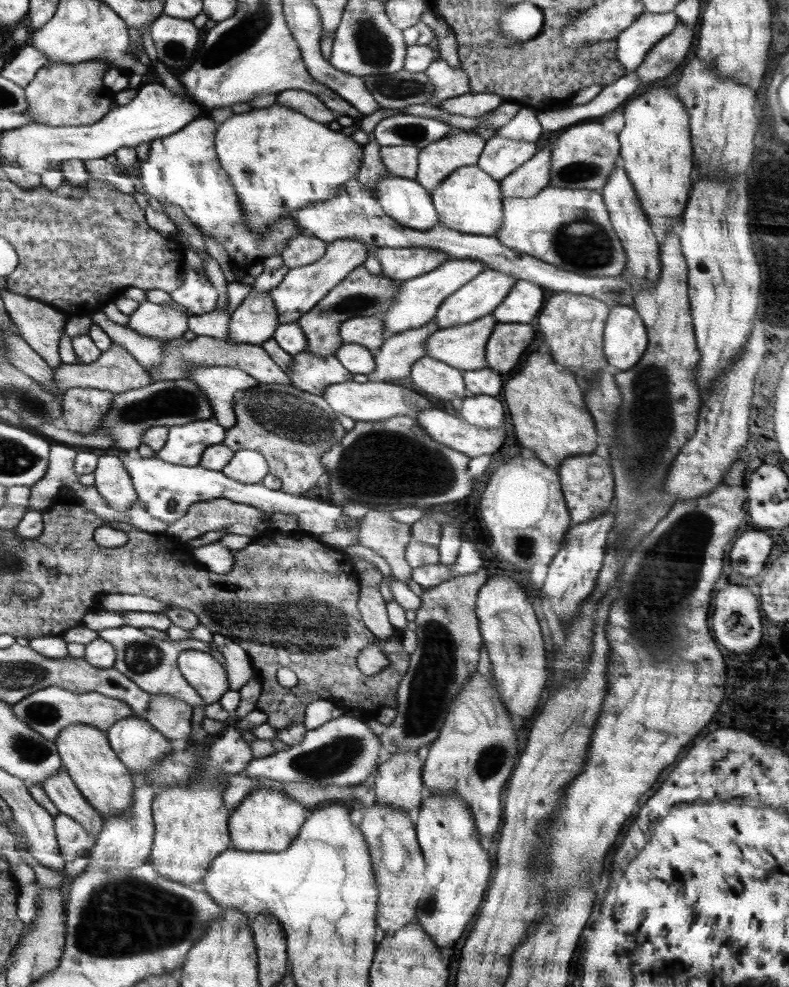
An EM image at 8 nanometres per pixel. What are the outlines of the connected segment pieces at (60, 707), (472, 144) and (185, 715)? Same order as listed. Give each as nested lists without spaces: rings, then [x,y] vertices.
[[[54,685],[41,688],[27,696],[26,699],[12,704],[12,710],[20,720],[35,729],[37,733],[53,741],[58,738],[59,732],[72,724],[95,725],[96,728],[106,732],[119,720],[136,716],[131,705],[120,699],[104,696],[103,693],[96,691],[72,692],[70,689]]]
[[[455,129],[448,136],[428,143],[419,152],[415,181],[432,192],[457,168],[476,165],[486,140],[477,134]]]
[[[158,694],[151,699],[151,704],[142,717],[155,725],[169,740],[189,738],[193,734],[192,709],[193,707],[185,700],[172,698],[167,694]]]

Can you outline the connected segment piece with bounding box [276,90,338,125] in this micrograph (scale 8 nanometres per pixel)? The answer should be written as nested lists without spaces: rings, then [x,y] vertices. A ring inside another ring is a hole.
[[[290,90],[279,92],[276,102],[286,108],[300,112],[303,116],[319,124],[328,125],[338,118],[313,93],[308,93],[307,91]]]

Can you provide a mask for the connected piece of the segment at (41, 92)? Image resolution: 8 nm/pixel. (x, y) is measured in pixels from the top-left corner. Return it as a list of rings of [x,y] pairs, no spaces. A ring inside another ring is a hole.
[[[87,62],[80,64],[56,64],[44,66],[36,72],[34,80],[26,86],[26,95],[28,101],[28,112],[31,114],[32,124],[44,124],[44,126],[84,126],[92,125],[100,121],[110,109],[116,105],[115,92],[106,87],[102,79],[108,72],[110,66],[104,62]]]

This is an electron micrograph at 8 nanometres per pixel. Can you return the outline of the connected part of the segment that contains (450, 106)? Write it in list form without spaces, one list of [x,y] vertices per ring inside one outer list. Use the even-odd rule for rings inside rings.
[[[468,92],[460,96],[443,100],[438,104],[444,113],[464,117],[482,117],[498,108],[504,100],[494,93]]]

